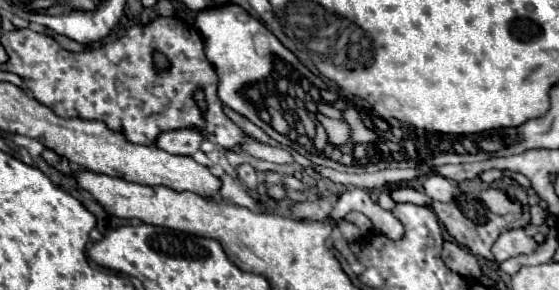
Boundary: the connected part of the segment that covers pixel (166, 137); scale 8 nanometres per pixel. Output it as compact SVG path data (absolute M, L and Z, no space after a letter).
M181 129L181 131L165 131L155 139L155 145L167 153L173 155L193 155L199 151L203 143L203 137L193 129Z

